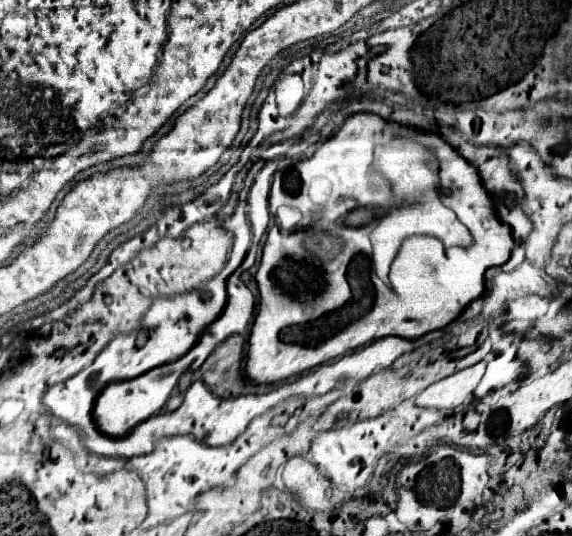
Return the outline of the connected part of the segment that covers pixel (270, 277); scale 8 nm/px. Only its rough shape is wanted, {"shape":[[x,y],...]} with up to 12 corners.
{"shape":[[415,137],[473,237],[407,237],[389,285],[369,227],[333,261],[273,225],[245,377],[273,385],[443,329],[507,263],[475,167]]}

